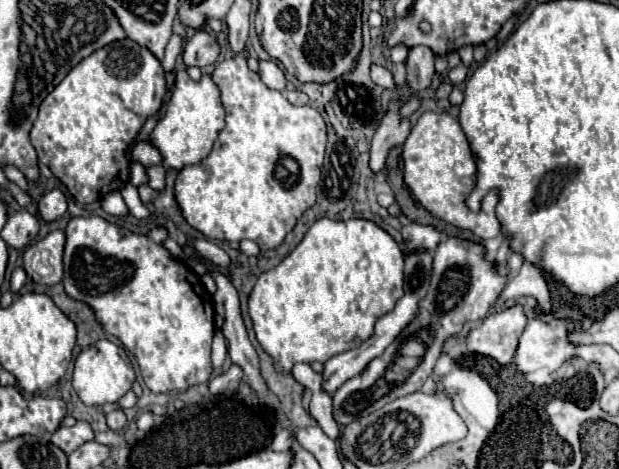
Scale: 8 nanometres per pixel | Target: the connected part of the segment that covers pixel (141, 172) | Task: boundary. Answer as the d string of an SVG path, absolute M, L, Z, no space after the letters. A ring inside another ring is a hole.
M131 160L129 176L131 176L131 184L133 184L133 186L141 186L141 184L147 184L147 182L149 182L147 168L145 168L141 162L135 162L135 160Z

